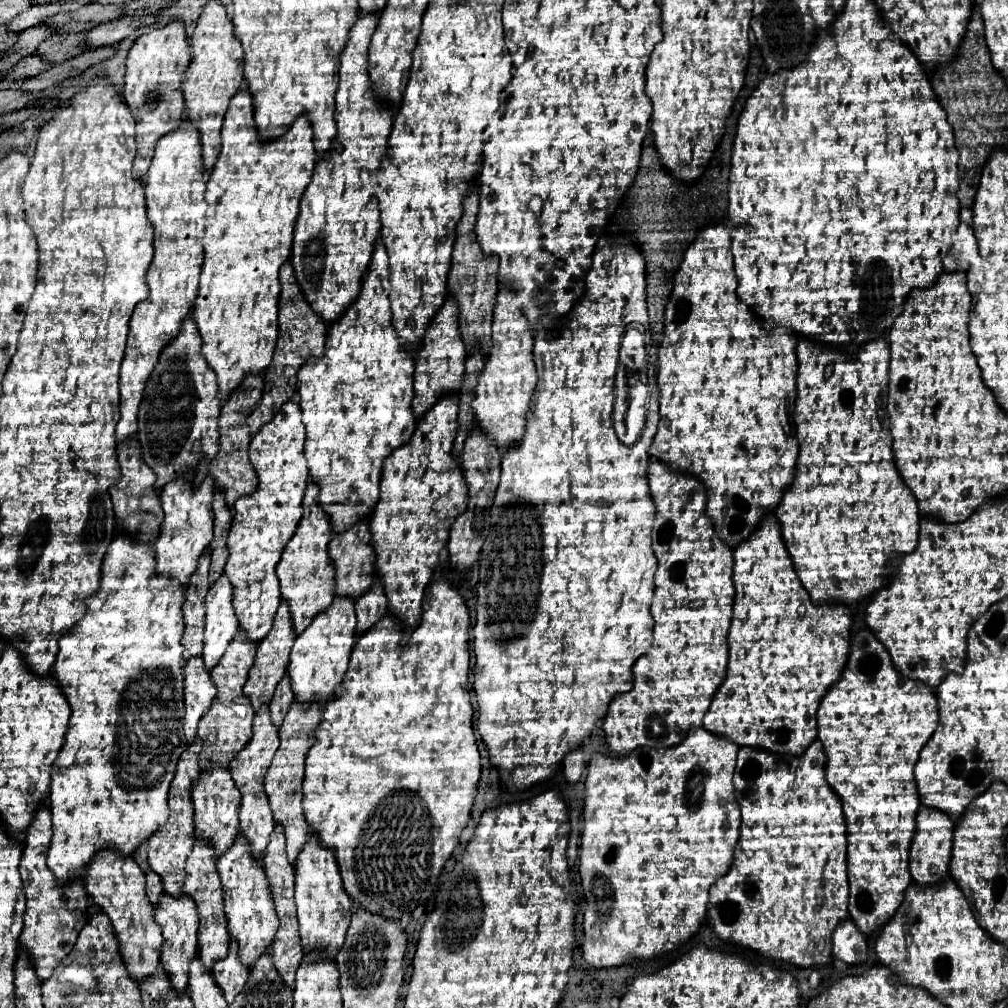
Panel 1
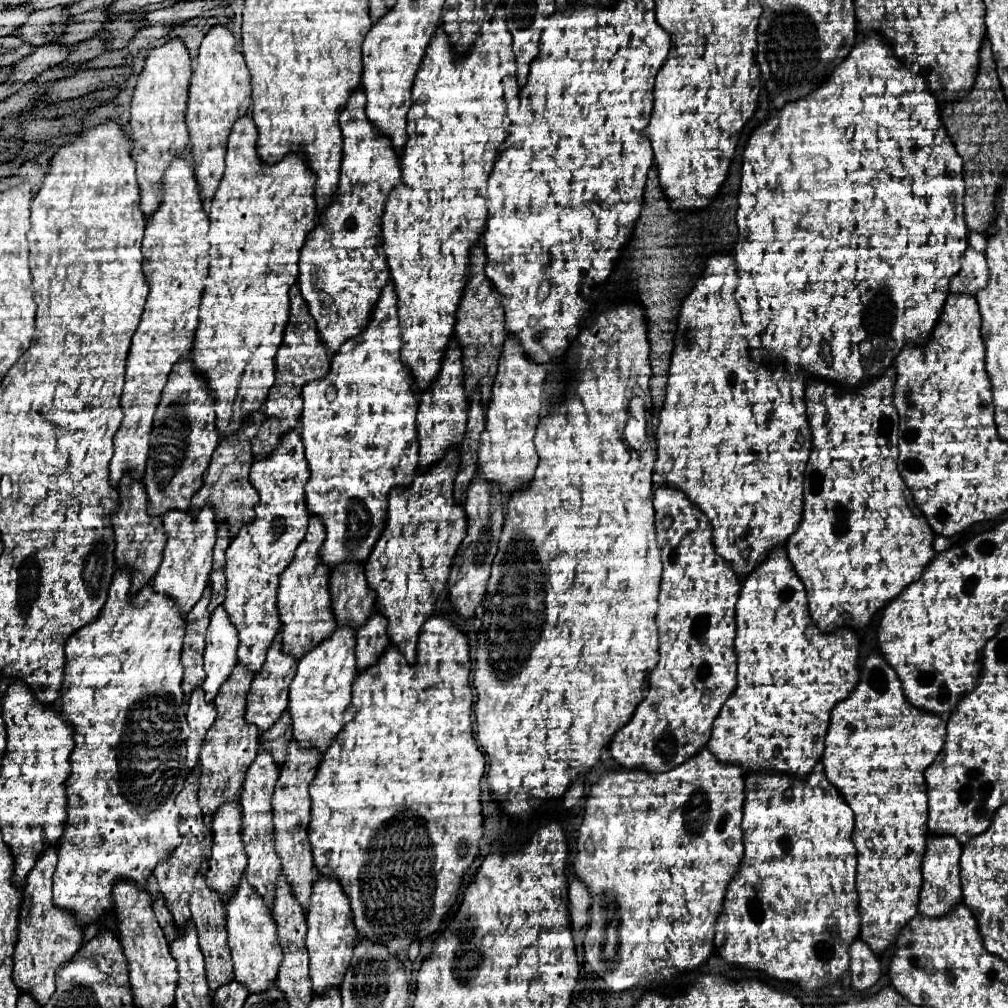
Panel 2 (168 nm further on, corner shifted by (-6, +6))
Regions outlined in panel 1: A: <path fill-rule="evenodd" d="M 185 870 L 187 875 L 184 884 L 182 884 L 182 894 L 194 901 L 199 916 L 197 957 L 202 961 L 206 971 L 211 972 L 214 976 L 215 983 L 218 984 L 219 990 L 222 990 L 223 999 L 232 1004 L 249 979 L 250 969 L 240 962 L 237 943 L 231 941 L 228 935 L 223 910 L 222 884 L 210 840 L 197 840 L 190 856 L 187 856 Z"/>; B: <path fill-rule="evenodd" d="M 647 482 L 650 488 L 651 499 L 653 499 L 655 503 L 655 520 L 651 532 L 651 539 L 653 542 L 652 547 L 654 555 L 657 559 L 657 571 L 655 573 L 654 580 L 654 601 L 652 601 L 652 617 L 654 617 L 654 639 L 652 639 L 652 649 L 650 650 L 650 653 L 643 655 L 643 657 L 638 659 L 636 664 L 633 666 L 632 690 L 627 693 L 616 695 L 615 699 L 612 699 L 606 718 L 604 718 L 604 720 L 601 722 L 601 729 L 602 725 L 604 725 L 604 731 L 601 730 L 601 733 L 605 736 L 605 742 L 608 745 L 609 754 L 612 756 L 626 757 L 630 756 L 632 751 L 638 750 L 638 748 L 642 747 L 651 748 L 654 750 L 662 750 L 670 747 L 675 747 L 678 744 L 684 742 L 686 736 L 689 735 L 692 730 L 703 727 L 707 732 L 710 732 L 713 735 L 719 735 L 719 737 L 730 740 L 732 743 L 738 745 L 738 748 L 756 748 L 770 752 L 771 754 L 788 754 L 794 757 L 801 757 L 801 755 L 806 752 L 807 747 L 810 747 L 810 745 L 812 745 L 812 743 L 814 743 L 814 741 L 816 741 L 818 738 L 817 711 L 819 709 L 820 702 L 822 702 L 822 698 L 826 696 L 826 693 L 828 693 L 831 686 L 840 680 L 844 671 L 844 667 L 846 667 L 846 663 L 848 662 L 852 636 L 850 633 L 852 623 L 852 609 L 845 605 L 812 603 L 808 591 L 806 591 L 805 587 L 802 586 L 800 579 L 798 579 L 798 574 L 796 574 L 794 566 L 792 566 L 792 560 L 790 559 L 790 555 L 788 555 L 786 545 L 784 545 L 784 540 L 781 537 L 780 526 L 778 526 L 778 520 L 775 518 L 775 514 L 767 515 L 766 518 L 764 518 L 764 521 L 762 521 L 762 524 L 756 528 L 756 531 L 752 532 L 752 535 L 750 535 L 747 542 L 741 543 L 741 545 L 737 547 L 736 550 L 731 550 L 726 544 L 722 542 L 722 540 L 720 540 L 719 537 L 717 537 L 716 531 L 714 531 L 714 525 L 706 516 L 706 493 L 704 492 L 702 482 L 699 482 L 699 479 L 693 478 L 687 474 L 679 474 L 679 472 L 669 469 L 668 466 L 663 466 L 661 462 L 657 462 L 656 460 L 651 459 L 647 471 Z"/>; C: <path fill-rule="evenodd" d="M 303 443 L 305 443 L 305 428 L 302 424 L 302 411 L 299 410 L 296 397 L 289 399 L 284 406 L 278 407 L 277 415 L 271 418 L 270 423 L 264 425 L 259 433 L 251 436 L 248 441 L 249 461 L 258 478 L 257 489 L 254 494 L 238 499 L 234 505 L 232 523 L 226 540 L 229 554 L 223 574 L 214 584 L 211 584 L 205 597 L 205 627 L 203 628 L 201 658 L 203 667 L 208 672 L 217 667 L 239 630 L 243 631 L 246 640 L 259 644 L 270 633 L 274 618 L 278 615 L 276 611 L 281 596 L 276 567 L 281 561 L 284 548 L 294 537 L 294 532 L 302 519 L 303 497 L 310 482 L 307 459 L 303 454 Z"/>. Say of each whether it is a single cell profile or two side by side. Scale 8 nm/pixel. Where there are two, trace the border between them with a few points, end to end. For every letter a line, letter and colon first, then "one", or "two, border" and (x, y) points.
A: two, border (231, 941), (227, 948), (227, 954), (212, 966), (211, 972)
B: two, border (733, 550), (734, 595), (726, 638), (726, 672), (703, 714), (703, 726)
C: two, border (223, 573), (232, 589), (230, 601), (239, 629)

